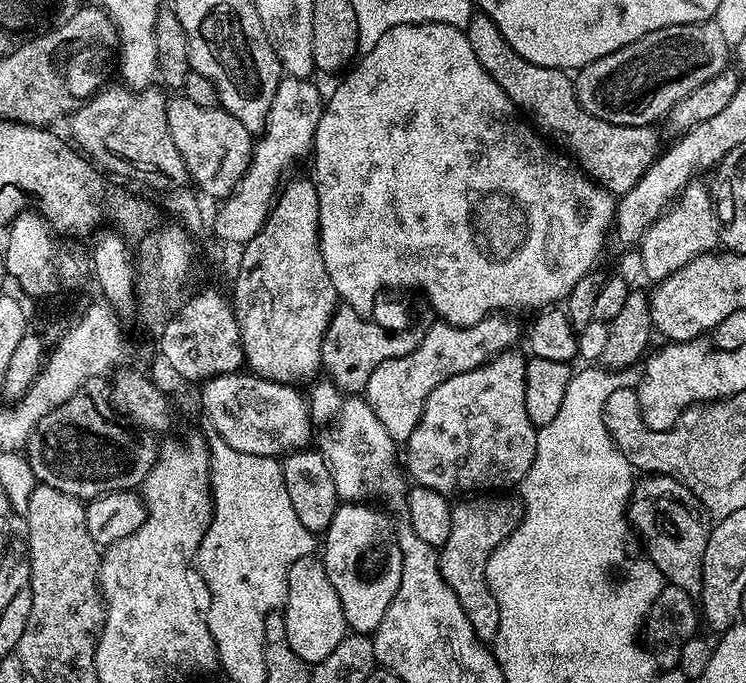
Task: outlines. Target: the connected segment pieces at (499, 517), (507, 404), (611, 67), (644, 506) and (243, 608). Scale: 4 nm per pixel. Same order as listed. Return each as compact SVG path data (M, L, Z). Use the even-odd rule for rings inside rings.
M464 498L461 504L452 504L450 538L439 549L440 573L444 581L459 598L464 613L470 618L472 631L485 642L495 641L498 624L498 606L486 578L486 562L493 550L501 544L524 516L524 506L519 499L492 500L488 508L480 508L476 498Z
M516 350L507 352L499 352L492 360L487 360L482 366L478 366L472 370L466 370L464 374L454 374L454 378L446 378L446 382L442 382L438 386L434 386L434 390L430 390L430 394L424 403L418 424L414 426L414 430L410 434L410 438L406 441L408 448L408 472L407 475L413 476L415 483L422 488L429 488L435 492L445 494L453 494L452 492L464 492L460 494L472 494L475 488L508 488L519 485L523 481L524 475L530 470L530 466L534 462L534 454L536 453L536 425L530 422L530 414L526 414L526 360L520 357Z
M713 19L693 24L662 26L662 30L650 30L650 34L642 34L642 38L614 50L614 54L606 54L579 69L574 76L576 97L582 110L594 114L594 118L622 126L652 126L659 116L660 119L667 117L668 111L678 101L698 90L702 82L708 82L722 69L729 67L728 52L730 45L722 38Z
M641 475L632 485L626 519L644 539L644 548L652 559L651 567L657 568L667 583L686 590L694 598L699 597L710 524L704 521L706 513L696 495L672 476Z
M224 448L222 454L228 460L211 461L212 469L212 521L206 530L206 534L202 538L200 547L196 550L195 559L200 564L200 572L204 575L204 580L208 583L208 592L212 597L208 600L208 612L206 608L206 619L208 629L214 642L216 643L216 659L222 666L230 666L234 664L234 652L228 652L228 638L234 638L234 622L236 618L266 618L271 608L276 610L283 609L284 599L288 593L288 575L290 574L290 566L294 566L294 562L298 562L298 558L313 555L318 548L317 537L310 530L306 530L306 526L302 526L302 522L298 522L298 514L294 514L294 505L290 503L290 494L286 494L286 482L282 478L282 470L280 469L281 461L275 456L251 456L250 454L242 454L236 452L232 448Z

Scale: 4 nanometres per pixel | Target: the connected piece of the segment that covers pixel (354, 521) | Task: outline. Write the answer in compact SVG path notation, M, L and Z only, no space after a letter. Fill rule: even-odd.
M368 502L341 503L330 526L322 534L322 559L326 578L330 578L330 586L334 586L338 602L342 602L342 614L349 629L356 634L375 634L382 618L386 618L386 610L390 602L394 602L394 594L398 594L400 585L400 552L396 549L395 543L389 542L389 517L383 511L380 513L378 509L371 508L370 505Z

